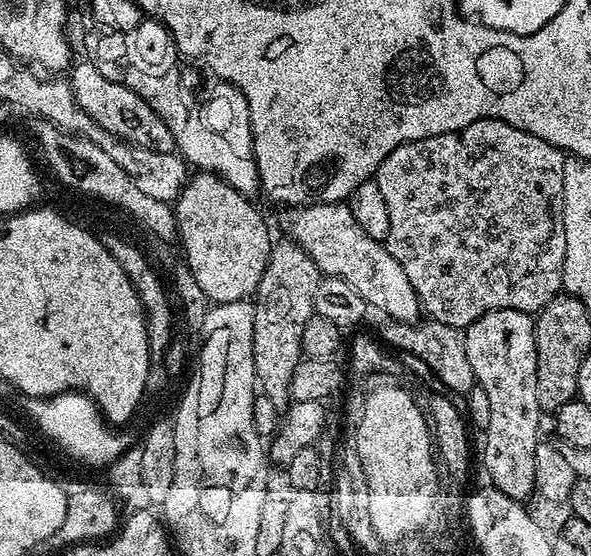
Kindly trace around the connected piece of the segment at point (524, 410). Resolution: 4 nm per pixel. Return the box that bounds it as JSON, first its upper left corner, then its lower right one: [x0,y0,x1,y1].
[463,308,543,502]

